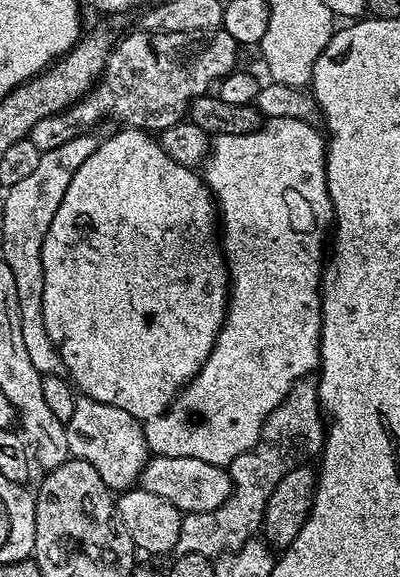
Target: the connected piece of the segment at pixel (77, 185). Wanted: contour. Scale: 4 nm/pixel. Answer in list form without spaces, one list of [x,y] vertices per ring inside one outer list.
[[[130,125],[126,126],[125,129],[126,131],[115,132],[110,139],[102,138],[98,142],[95,153],[91,153],[91,157],[87,157],[87,161],[83,161],[83,165],[79,165],[79,169],[71,177],[71,185],[67,185],[67,193],[55,213],[55,221],[51,221],[51,229],[47,229],[47,237],[43,241],[43,253],[41,254],[43,257],[43,321],[47,321],[47,333],[51,333],[51,341],[57,346],[57,351],[61,354],[62,361],[65,362],[68,378],[72,380],[76,390],[82,396],[89,396],[95,401],[103,402],[107,405],[118,406],[119,409],[125,409],[127,413],[131,413],[131,416],[144,421],[153,419],[157,415],[162,415],[166,407],[177,398],[178,391],[190,379],[195,378],[201,366],[207,361],[207,357],[217,340],[219,329],[225,320],[225,313],[229,310],[229,268],[219,242],[219,212],[217,204],[213,196],[209,194],[209,188],[206,187],[204,178],[194,168],[184,167],[175,161],[171,161],[171,157],[167,157],[167,153],[163,153],[160,142],[150,132]]]

